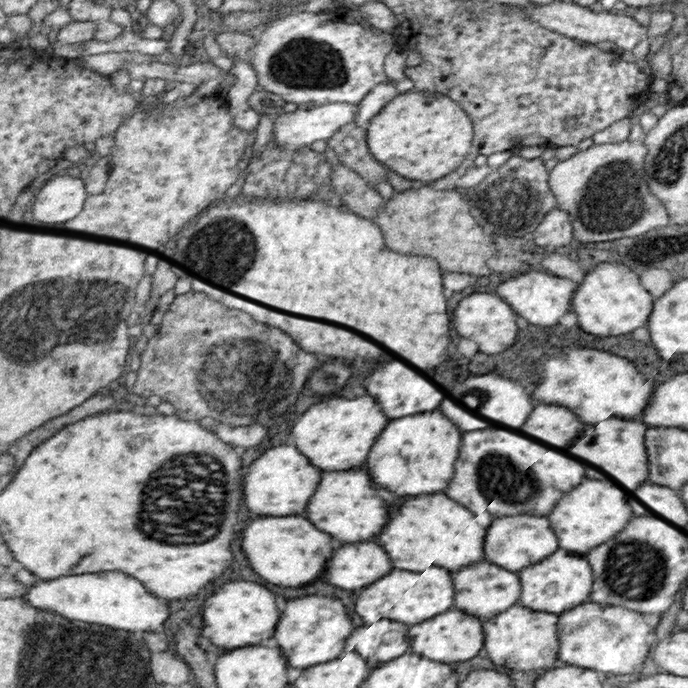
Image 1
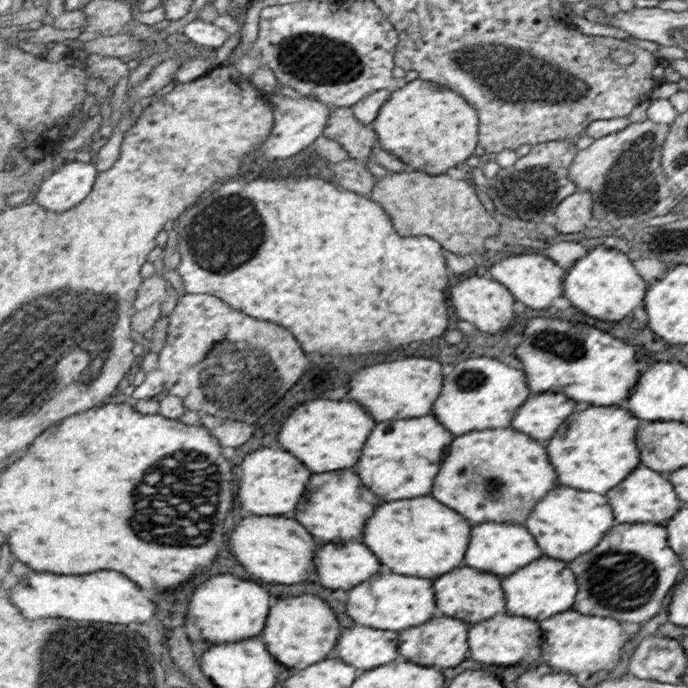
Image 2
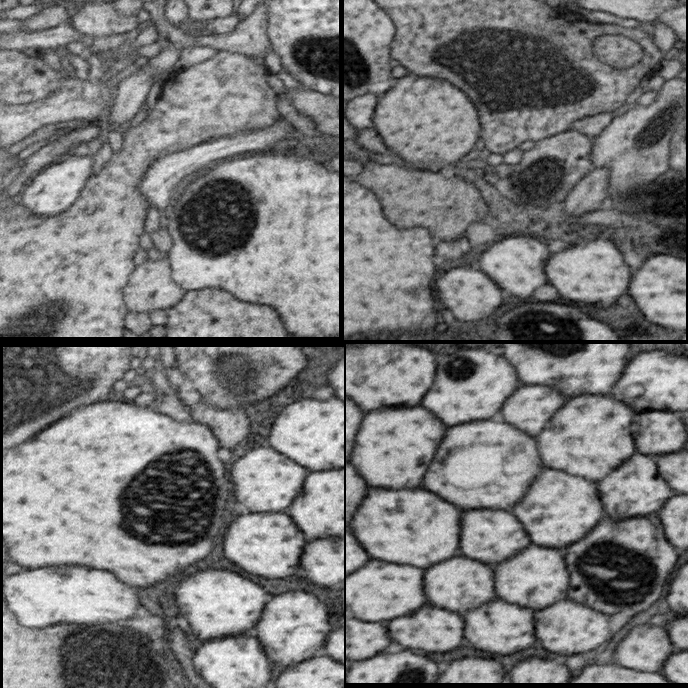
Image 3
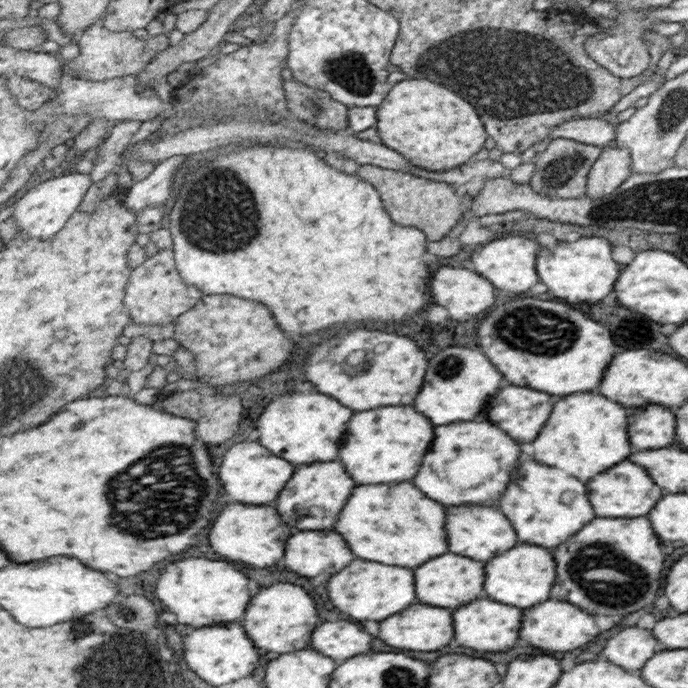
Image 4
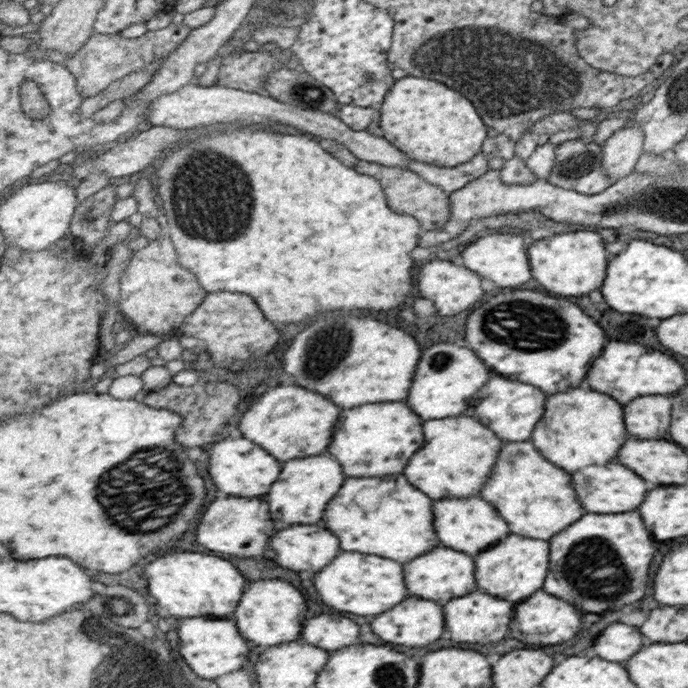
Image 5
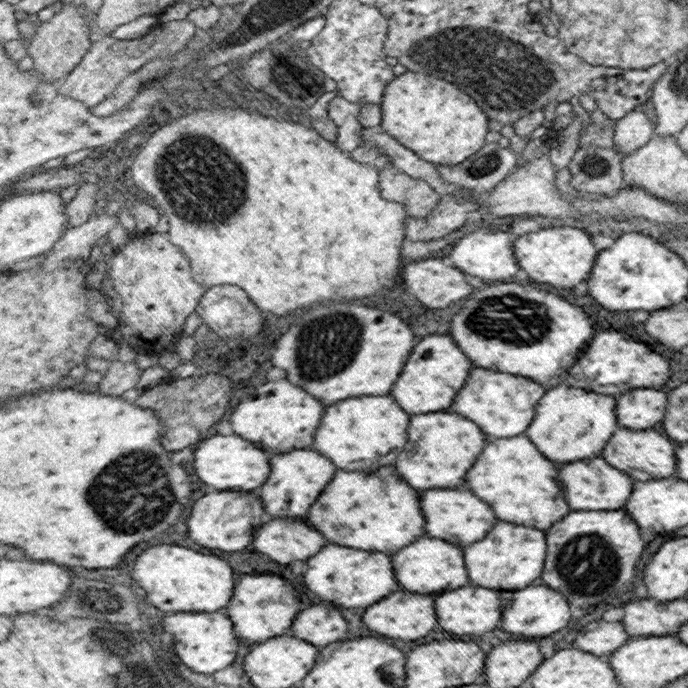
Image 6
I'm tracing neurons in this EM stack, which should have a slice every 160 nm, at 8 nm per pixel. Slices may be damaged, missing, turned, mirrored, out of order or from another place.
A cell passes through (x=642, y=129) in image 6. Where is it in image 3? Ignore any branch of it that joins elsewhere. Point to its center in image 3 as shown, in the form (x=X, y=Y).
(x=588, y=196)

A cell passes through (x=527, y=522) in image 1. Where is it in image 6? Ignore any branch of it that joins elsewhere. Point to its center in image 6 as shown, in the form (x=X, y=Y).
(x=458, y=517)

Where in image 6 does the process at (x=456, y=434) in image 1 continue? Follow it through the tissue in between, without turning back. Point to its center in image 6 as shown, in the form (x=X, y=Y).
(x=367, y=433)

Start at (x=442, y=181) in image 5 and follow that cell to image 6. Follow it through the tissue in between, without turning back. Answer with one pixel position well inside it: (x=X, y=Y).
(x=485, y=171)

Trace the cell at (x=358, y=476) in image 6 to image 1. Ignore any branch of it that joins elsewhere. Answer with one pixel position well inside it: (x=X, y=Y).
(x=435, y=536)

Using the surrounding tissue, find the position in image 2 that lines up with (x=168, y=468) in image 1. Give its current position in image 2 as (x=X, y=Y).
(x=169, y=471)

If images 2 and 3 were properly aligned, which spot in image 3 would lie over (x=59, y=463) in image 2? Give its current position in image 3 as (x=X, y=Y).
(x=62, y=465)

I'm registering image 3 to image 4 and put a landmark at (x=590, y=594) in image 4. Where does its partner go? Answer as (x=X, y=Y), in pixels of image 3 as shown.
(x=591, y=589)

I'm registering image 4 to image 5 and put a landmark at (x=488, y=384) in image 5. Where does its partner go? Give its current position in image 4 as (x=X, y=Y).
(x=488, y=384)

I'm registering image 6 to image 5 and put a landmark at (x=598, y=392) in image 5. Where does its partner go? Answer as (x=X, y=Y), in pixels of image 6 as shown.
(x=598, y=392)

